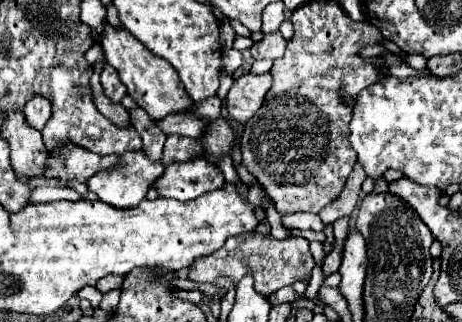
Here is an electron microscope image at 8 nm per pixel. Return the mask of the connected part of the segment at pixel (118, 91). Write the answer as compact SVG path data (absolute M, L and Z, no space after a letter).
M110 64L104 66L102 76L100 76L100 82L102 82L104 94L106 94L112 102L116 102L116 104L120 104L124 96L128 96L128 90L126 90L126 86L122 84L116 68L112 68Z

